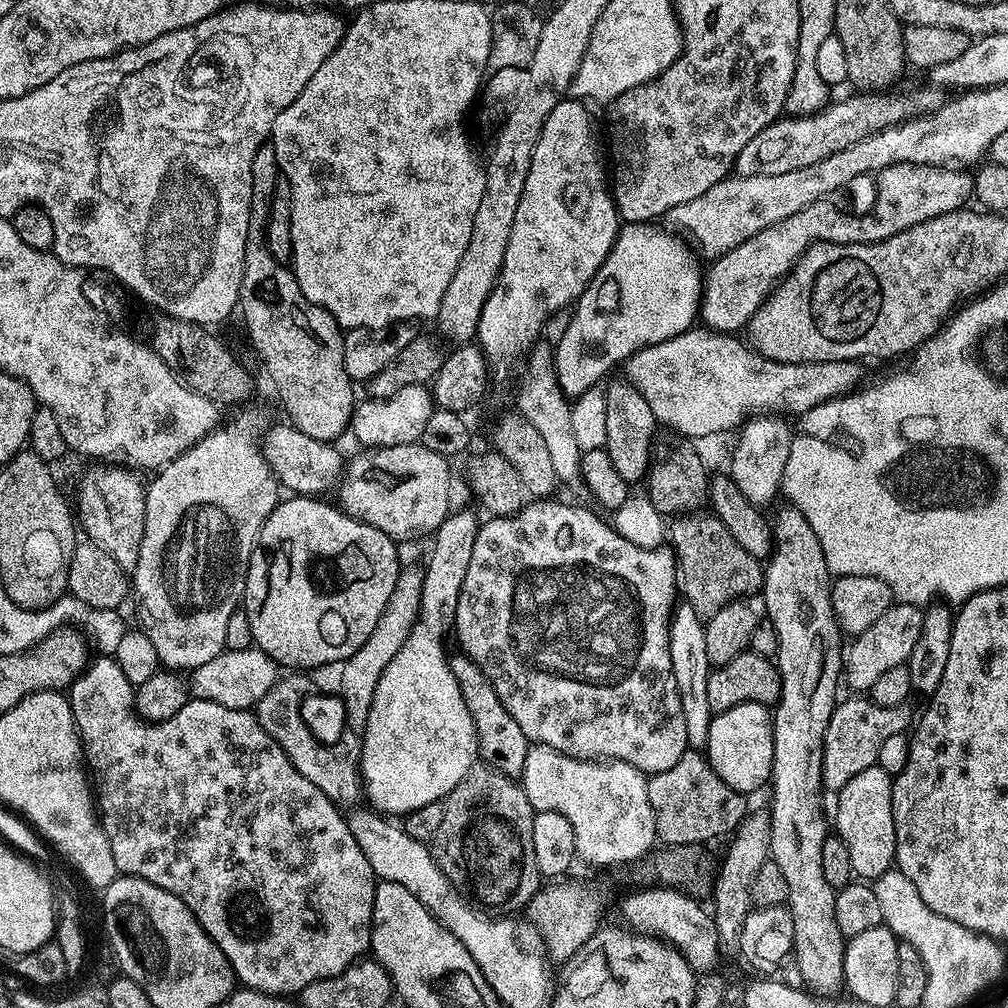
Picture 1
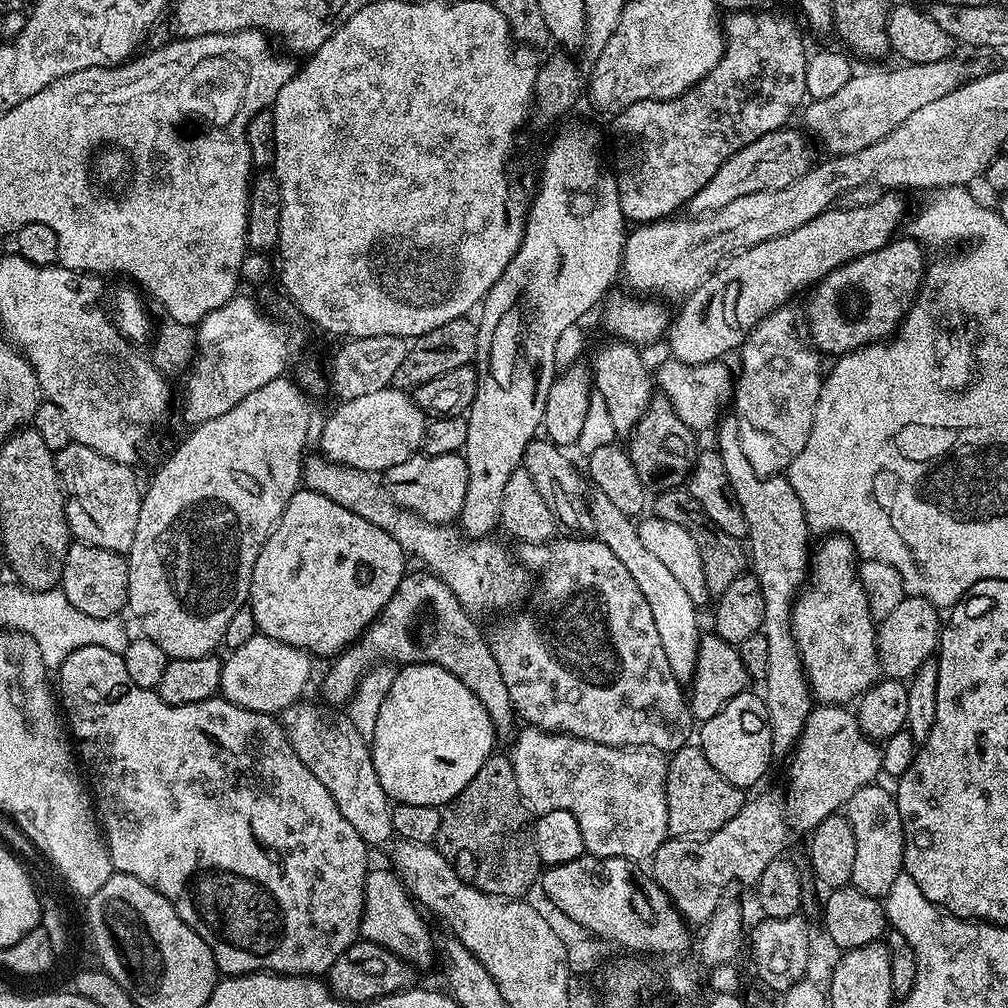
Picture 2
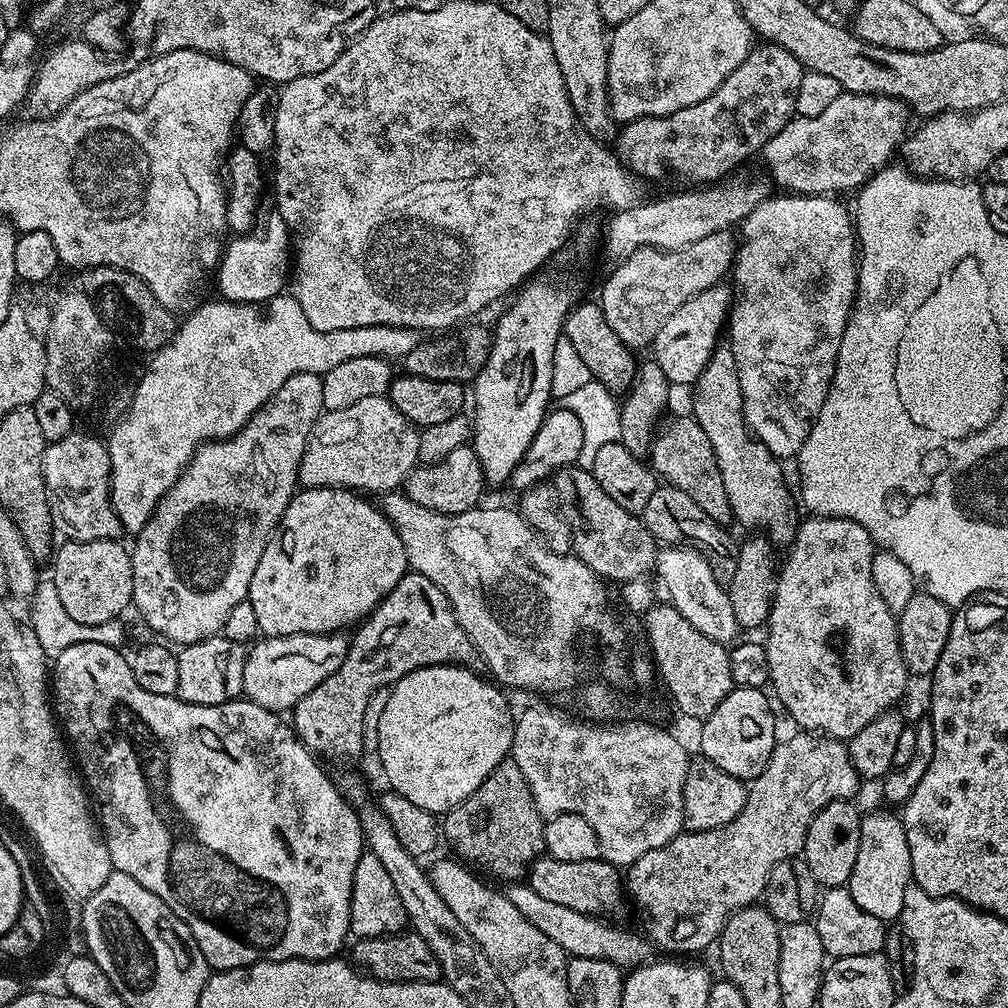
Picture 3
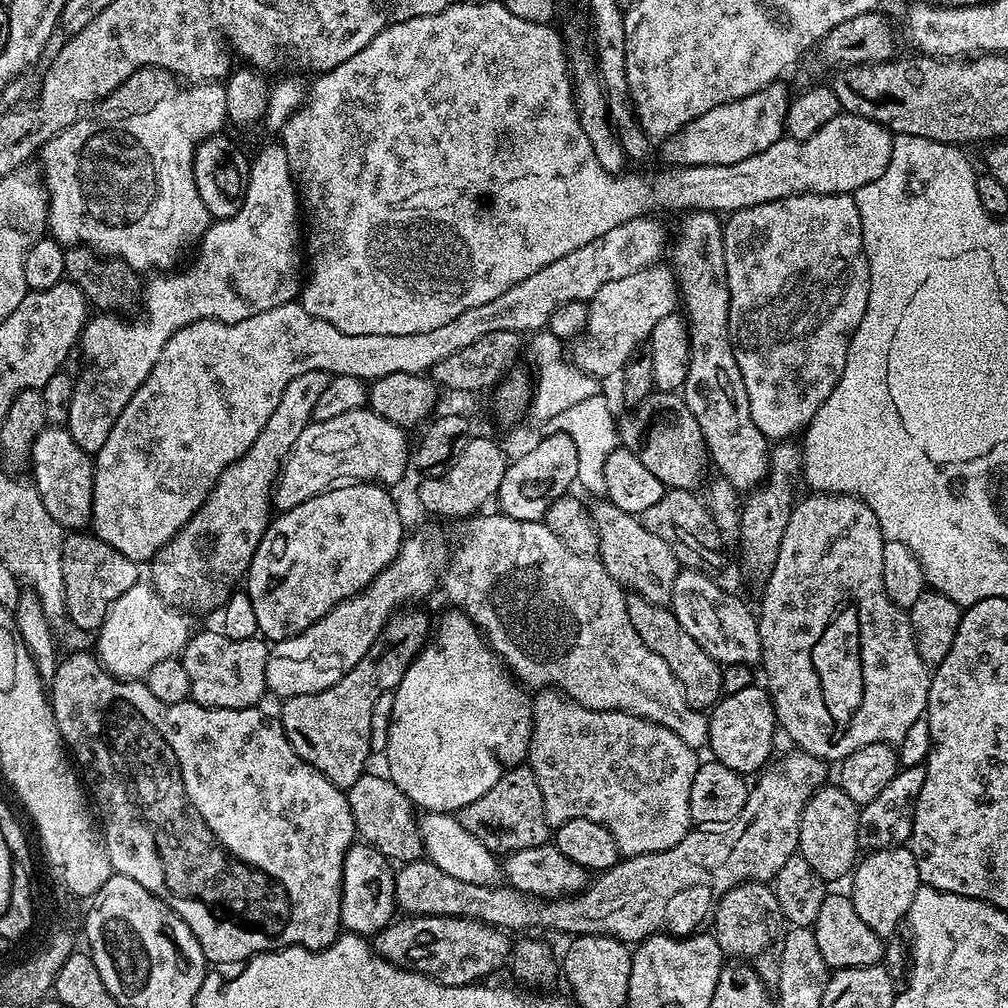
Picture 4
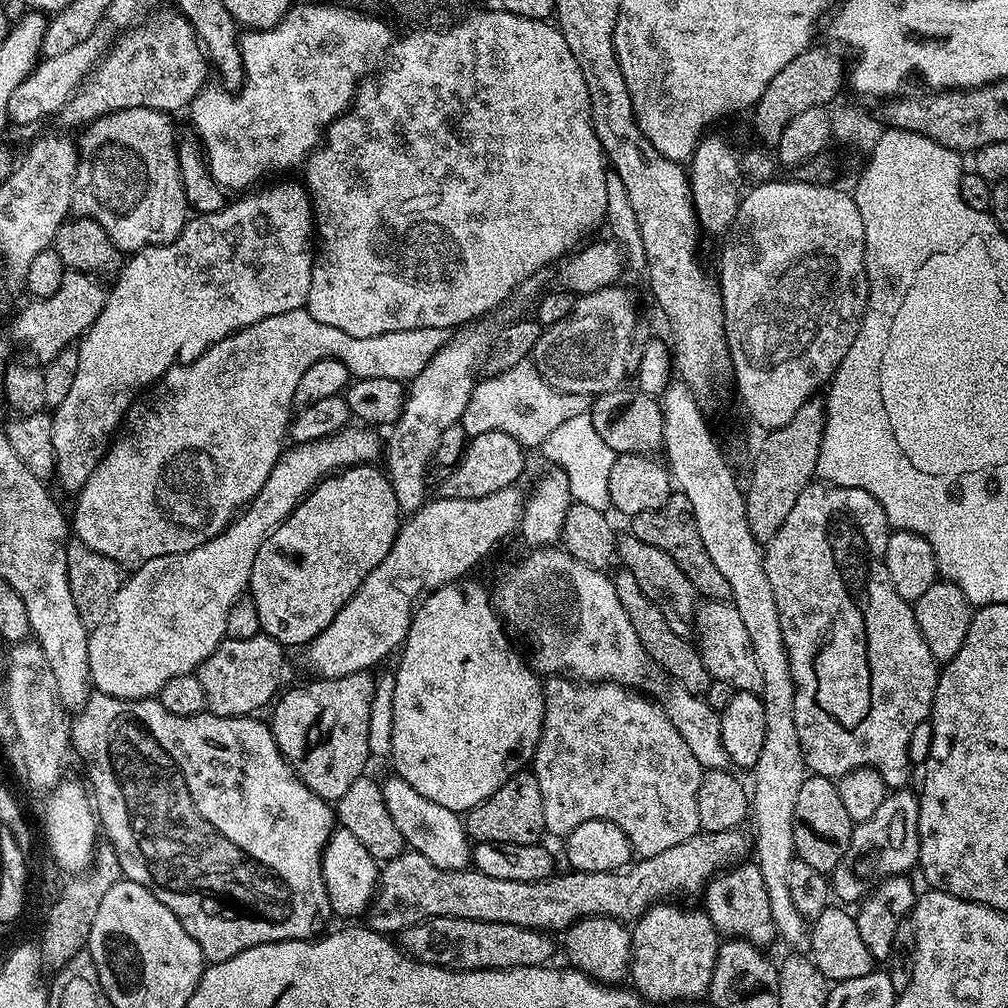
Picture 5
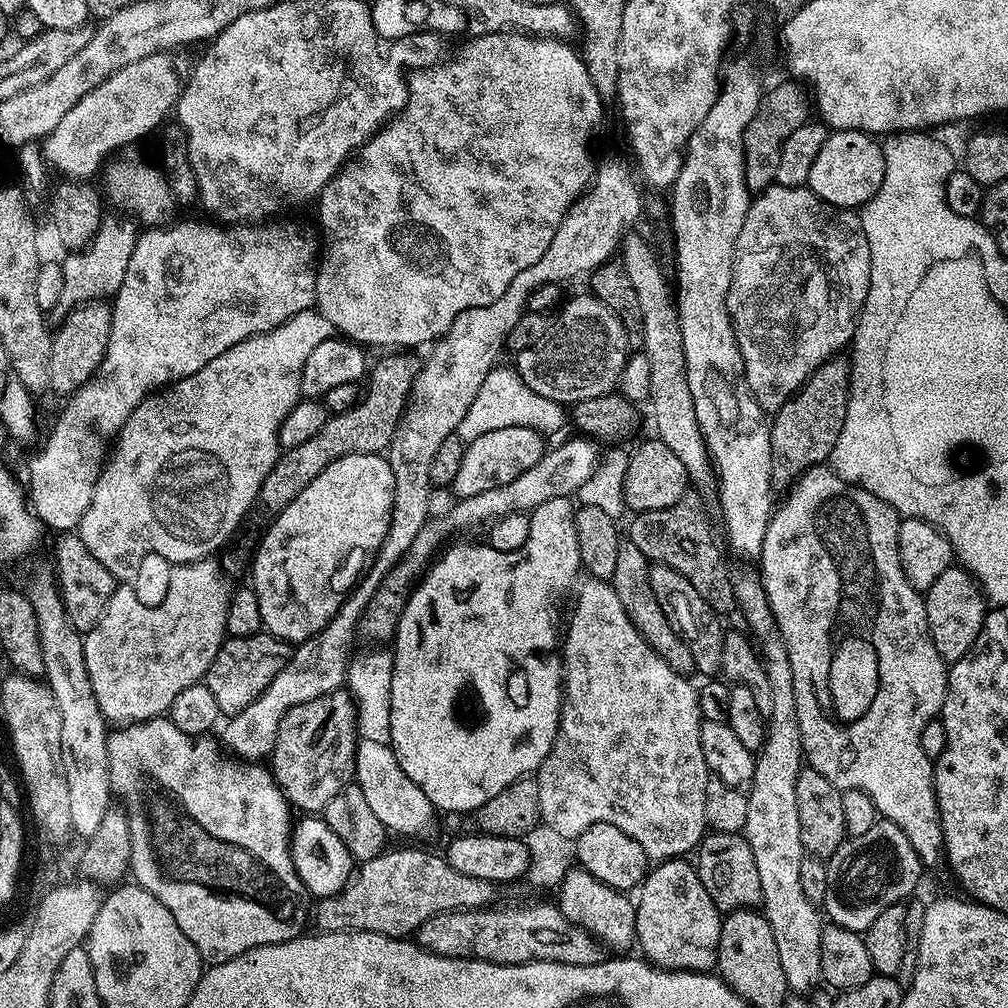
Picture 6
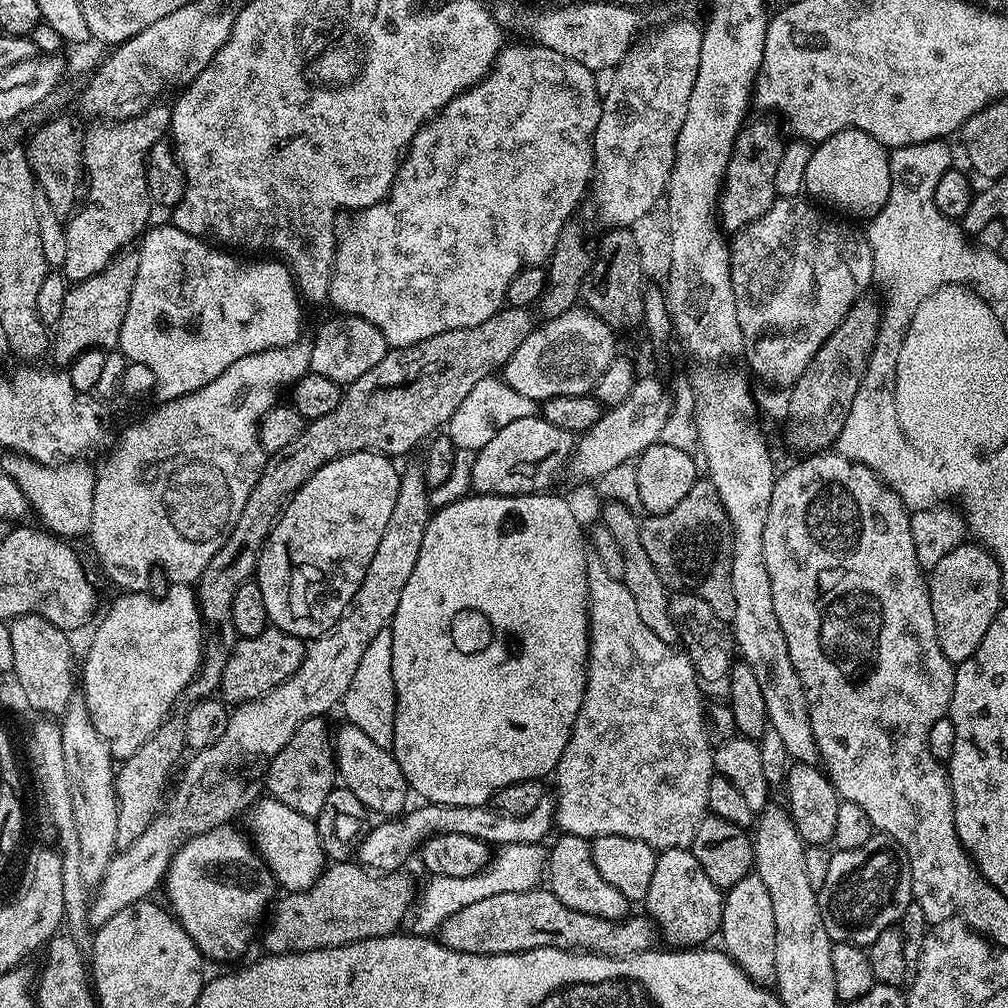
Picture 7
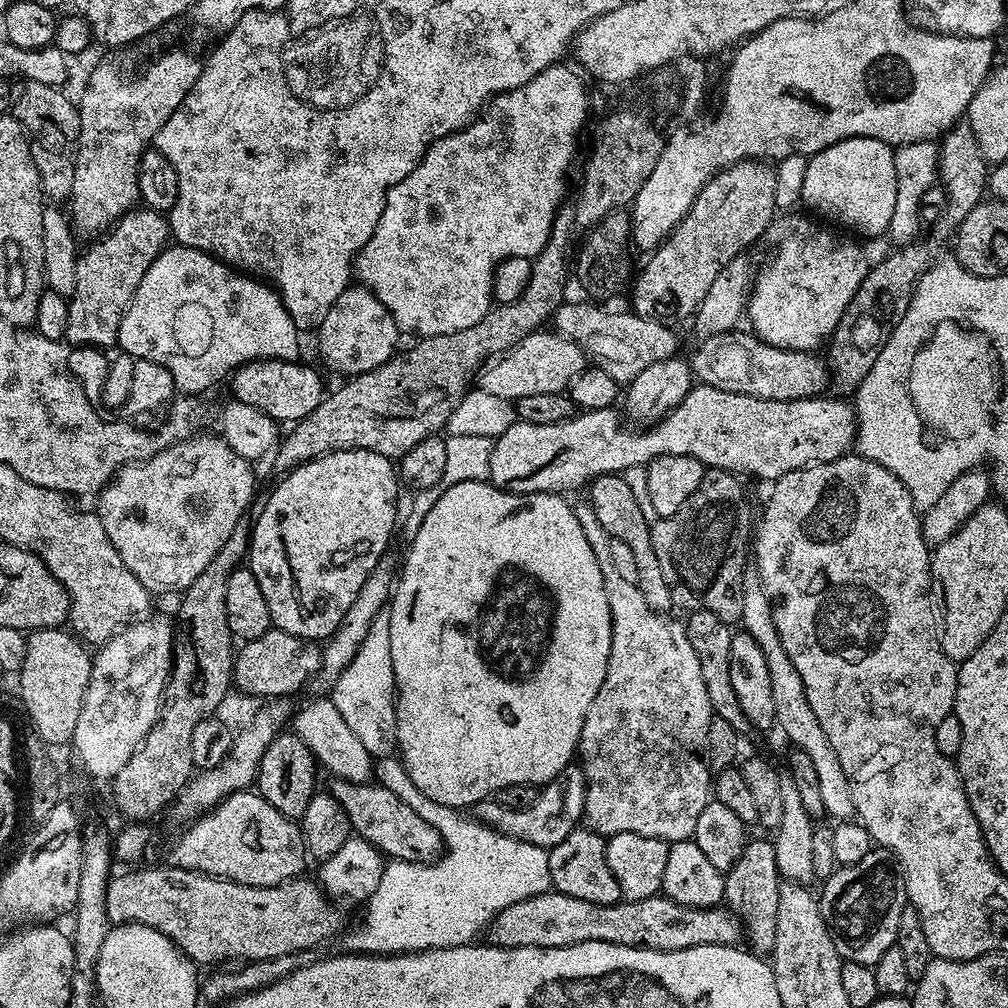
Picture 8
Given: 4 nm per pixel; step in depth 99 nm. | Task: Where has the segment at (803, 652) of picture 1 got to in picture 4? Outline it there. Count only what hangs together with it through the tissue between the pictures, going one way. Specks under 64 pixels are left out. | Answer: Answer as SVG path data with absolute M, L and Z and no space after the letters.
M694 212L679 217L680 226L672 244L670 271L678 287L688 329L688 369L684 375L682 395L690 414L702 430L704 446L719 475L737 493L744 494L763 483L767 475L770 441L754 426L746 386L736 365L728 337L728 303L730 290L726 282L726 262L722 250L722 220L714 212Z

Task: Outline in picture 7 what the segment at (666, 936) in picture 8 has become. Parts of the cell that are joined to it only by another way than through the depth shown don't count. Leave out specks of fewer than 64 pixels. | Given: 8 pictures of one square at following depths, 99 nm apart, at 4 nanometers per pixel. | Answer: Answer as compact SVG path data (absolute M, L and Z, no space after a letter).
M537 886L525 892L507 892L494 894L491 898L480 898L471 906L464 906L458 914L452 914L442 922L438 939L450 950L462 954L482 954L483 956L497 956L498 954L514 954L515 952L529 952L535 948L557 948L567 952L595 952L597 956L613 956L626 958L634 954L653 951L657 947L658 929L647 915L635 916L629 914L622 920L607 920L598 918L594 914L582 914L582 910L570 910L570 906L562 906L551 890L544 886Z

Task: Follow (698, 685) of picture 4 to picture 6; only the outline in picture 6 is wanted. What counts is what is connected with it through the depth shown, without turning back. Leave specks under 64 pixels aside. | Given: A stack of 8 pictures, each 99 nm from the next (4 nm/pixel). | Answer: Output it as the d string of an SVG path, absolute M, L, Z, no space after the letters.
M626 538L621 539L618 546L614 574L610 582L614 586L614 594L618 594L618 599L625 608L626 614L630 614L634 626L642 634L642 638L646 638L646 642L655 650L658 658L662 658L662 662L666 662L666 666L670 666L670 670L674 670L678 674L688 676L695 673L694 654L690 654L690 646L676 633L674 626L670 626L666 614L662 614L662 606L658 606L658 602L654 598L654 590L650 590L649 560L642 554L642 550L638 550L638 546L634 546L634 542L630 542Z

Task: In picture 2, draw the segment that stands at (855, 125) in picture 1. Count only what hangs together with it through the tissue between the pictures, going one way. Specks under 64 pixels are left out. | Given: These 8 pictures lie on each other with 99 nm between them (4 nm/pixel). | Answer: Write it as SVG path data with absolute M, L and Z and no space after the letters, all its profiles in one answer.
M785 126L738 150L738 154L728 159L718 170L718 174L714 174L714 178L710 178L710 182L706 182L706 186L702 186L698 194L694 194L694 198L686 205L687 211L692 211L689 213L693 217L702 216L717 212L722 206L734 202L734 198L766 190L782 190L793 184L814 163L811 150L804 148L805 133L800 132L795 132L792 126Z

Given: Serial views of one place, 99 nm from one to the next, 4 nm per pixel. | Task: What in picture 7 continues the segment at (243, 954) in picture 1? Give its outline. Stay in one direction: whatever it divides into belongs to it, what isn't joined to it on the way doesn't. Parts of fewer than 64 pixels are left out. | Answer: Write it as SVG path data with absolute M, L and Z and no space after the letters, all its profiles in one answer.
M230 827L211 828L185 840L184 845L173 854L162 881L163 891L168 891L167 903L172 915L184 927L186 934L190 934L194 946L198 946L208 962L238 959L247 950L256 932L256 923L265 919L270 905L278 896L276 877L264 863L264 857L256 851L253 841L248 838L243 840L239 830Z

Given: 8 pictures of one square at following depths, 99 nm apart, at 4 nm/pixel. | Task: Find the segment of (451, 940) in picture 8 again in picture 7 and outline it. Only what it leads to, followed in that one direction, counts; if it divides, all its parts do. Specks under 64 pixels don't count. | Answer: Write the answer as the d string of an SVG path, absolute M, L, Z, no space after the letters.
M505 844L500 852L491 857L488 867L470 878L450 878L449 876L432 876L429 884L422 888L414 904L415 931L420 934L439 933L442 922L452 914L458 914L464 906L471 906L480 898L491 898L494 894L507 892L525 892L541 883L540 875L546 872L546 848L539 844Z

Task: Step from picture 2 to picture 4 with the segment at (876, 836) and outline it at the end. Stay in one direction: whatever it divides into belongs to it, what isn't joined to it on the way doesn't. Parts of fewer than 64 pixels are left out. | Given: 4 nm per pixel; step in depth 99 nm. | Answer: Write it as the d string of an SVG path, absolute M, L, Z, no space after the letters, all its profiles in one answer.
M911 847L878 848L861 855L851 873L851 880L850 895L854 910L858 910L858 918L862 918L862 922L866 922L874 934L885 938L897 935L899 928L896 927L905 923L910 902L914 902L914 894L922 887L918 862Z

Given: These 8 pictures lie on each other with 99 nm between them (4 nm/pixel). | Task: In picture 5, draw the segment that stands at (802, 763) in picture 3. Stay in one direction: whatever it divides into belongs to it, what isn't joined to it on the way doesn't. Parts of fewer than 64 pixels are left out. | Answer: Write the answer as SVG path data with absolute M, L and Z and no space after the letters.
M743 831L704 832L686 838L686 842L678 842L678 846L670 846L670 850L662 850L662 854L645 856L629 863L627 868L616 872L573 872L553 874L547 880L538 882L506 882L506 878L490 878L475 870L439 869L422 854L405 850L380 868L380 879L376 886L376 894L366 911L367 927L385 934L399 934L423 920L435 916L453 916L454 918L470 918L478 922L506 922L523 928L533 928L539 932L552 934L563 933L571 924L584 916L609 916L615 920L635 922L642 913L653 904L676 898L679 892L696 892L707 885L717 872L725 871L743 861L749 855L750 840L743 836Z

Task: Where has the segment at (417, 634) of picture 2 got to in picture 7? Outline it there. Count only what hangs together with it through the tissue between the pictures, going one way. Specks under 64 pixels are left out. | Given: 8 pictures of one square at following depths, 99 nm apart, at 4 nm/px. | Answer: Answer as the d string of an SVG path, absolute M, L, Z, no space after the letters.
M316 716L302 722L298 730L294 730L294 738L269 762L266 773L266 792L271 799L313 818L326 806L326 798L338 780L333 741L326 721Z

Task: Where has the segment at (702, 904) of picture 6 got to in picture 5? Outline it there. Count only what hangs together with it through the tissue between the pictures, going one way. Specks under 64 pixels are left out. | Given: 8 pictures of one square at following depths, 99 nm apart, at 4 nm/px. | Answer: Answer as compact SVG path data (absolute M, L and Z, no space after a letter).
M680 902L653 904L630 928L632 933L630 984L653 1005L668 1004L671 1000L696 1000L699 996L703 997L714 974L716 949L722 943L707 912L699 907L683 908L676 903Z

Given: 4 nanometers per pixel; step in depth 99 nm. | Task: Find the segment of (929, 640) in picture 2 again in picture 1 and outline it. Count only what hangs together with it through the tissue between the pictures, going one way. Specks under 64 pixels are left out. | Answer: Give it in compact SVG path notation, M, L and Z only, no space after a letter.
M893 602L886 614L877 618L874 626L862 630L862 634L851 641L849 648L847 645L842 656L842 676L846 684L856 691L853 693L867 693L886 670L894 670L894 666L899 664L907 665L914 642L918 642L918 634L922 632L923 621L924 612L917 605Z

